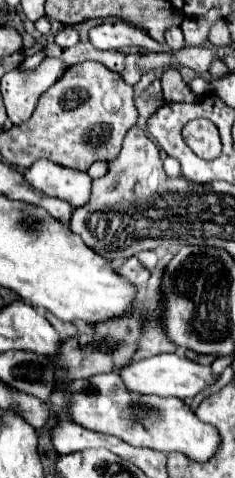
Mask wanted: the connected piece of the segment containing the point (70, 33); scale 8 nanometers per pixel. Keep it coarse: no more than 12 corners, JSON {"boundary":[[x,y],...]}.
{"boundary":[[73,26],[55,34],[55,44],[75,46],[79,34]]}

